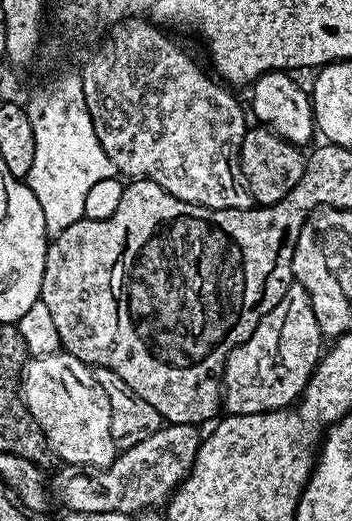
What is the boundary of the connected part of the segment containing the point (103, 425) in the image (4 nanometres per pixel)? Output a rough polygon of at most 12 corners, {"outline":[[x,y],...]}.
{"outline":[[64,351],[23,365],[28,416],[64,464],[105,469],[111,403]]}

